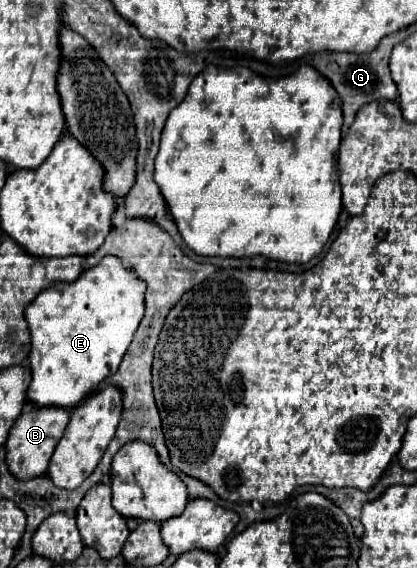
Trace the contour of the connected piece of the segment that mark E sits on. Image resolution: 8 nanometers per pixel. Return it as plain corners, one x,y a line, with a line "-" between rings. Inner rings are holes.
105,255
99,265
83,271
71,283
57,281
55,285
43,289
25,309
25,319
31,331
29,367
33,373
27,399
39,407
55,405
69,409
75,407
89,391
93,391
107,375
115,373
145,315
145,291
145,281
139,279
133,269
123,267
115,255

